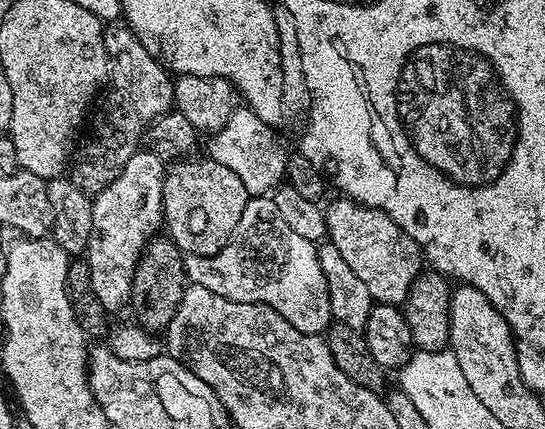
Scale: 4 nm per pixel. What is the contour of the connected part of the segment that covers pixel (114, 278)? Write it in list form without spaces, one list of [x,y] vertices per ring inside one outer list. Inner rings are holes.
[[[139,151],[119,171],[119,179],[93,197],[87,260],[91,267],[91,287],[95,287],[95,297],[106,311],[125,309],[130,304],[136,264],[145,245],[162,232],[166,168],[166,162],[152,151]]]

